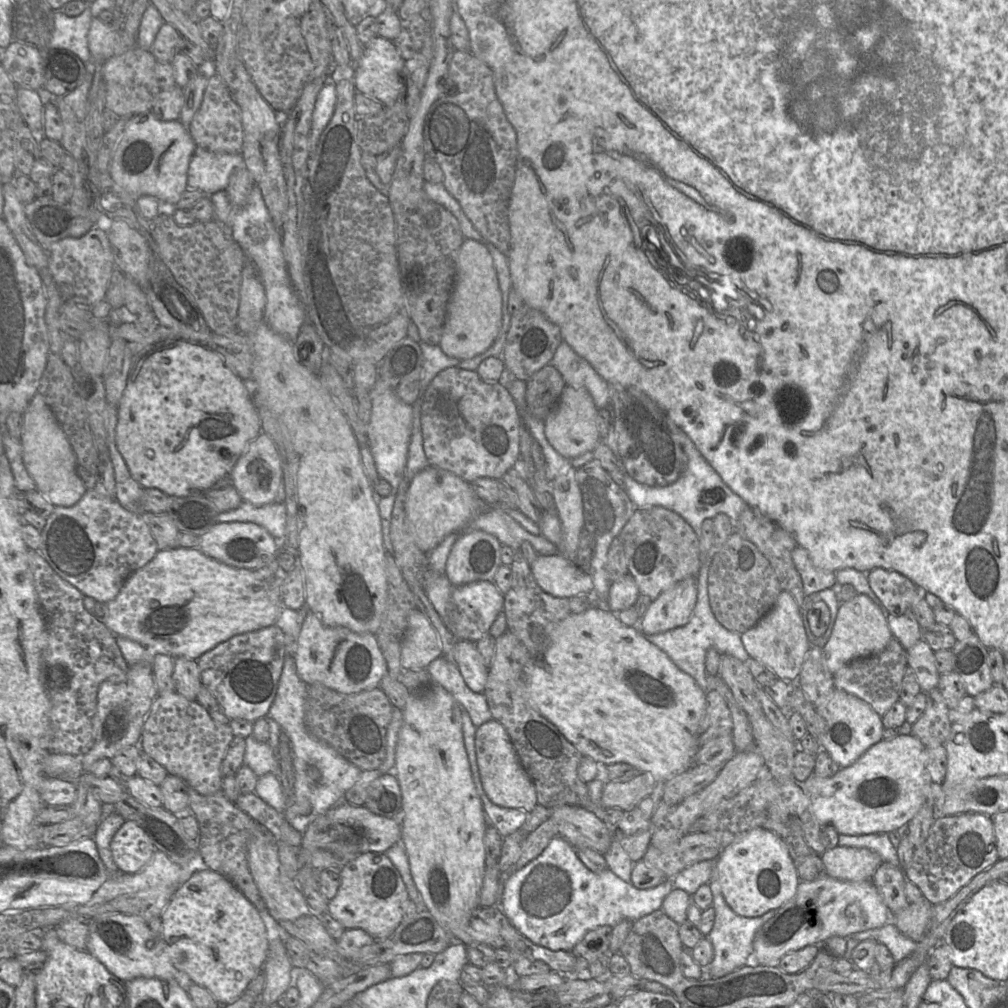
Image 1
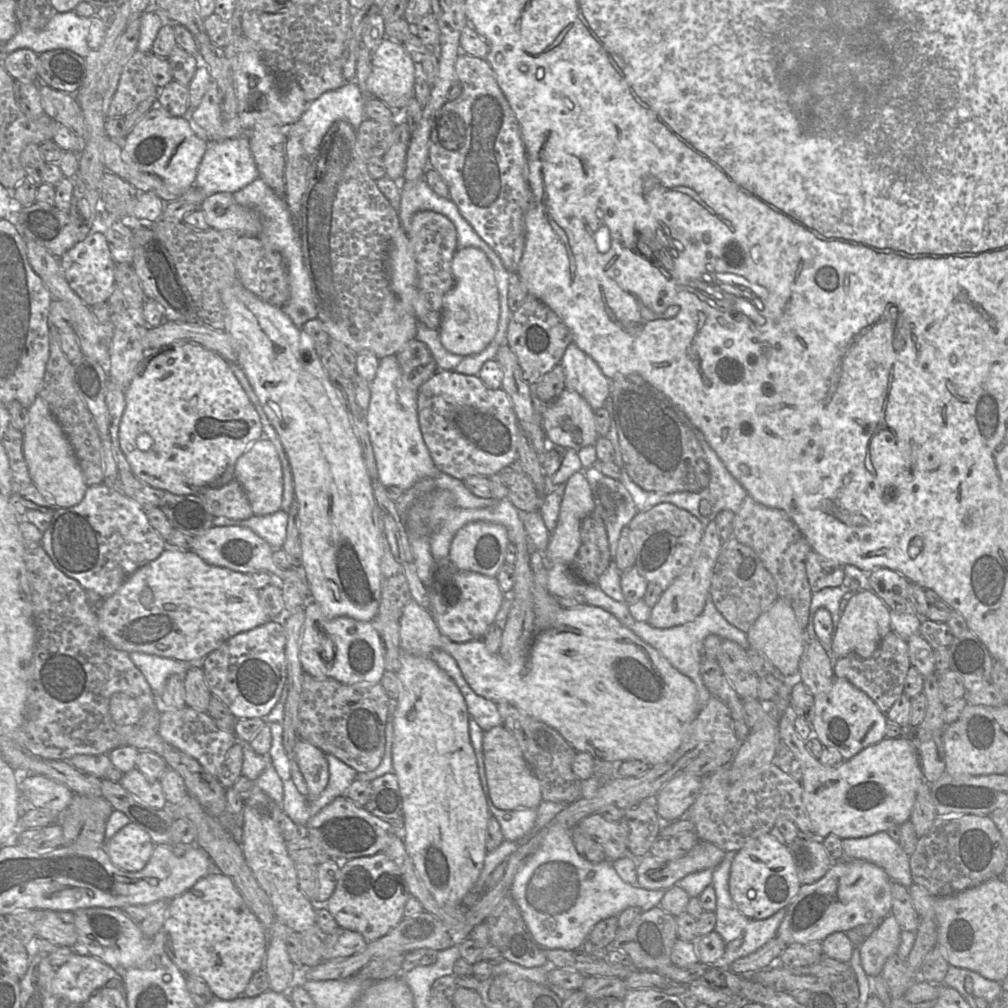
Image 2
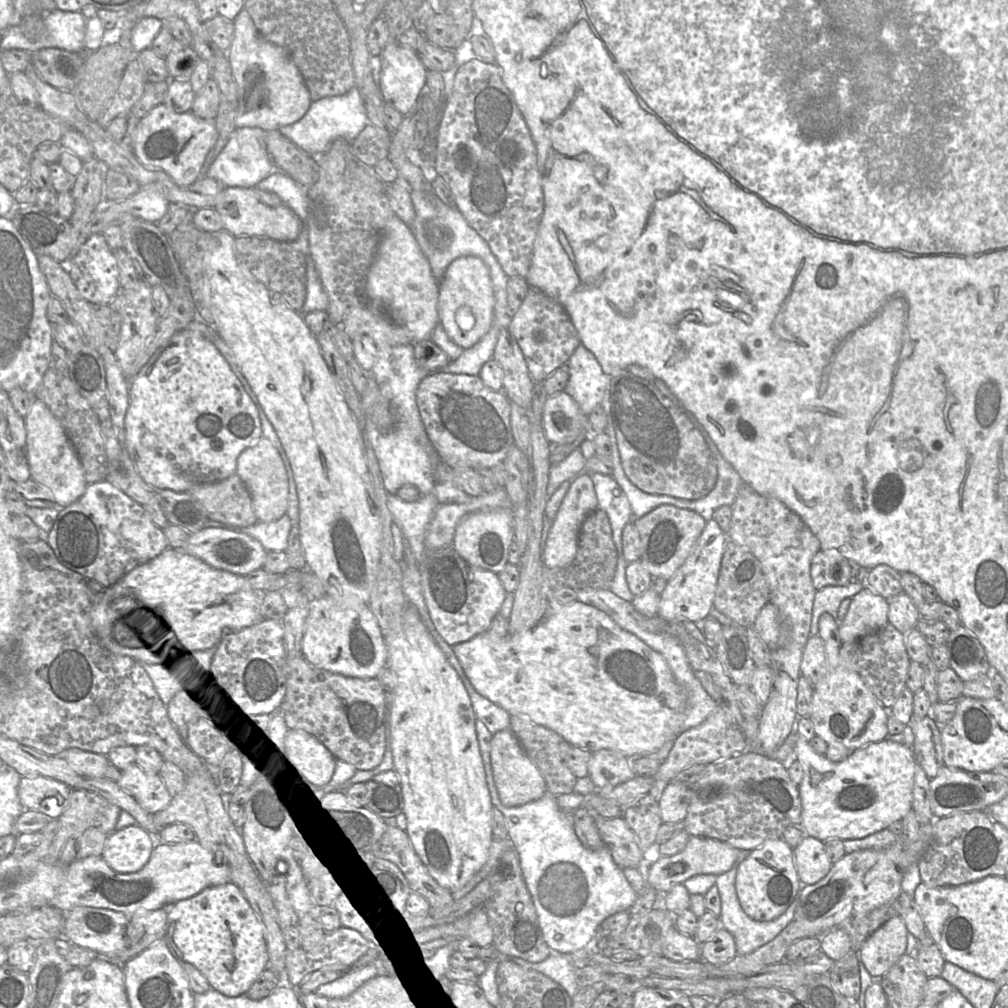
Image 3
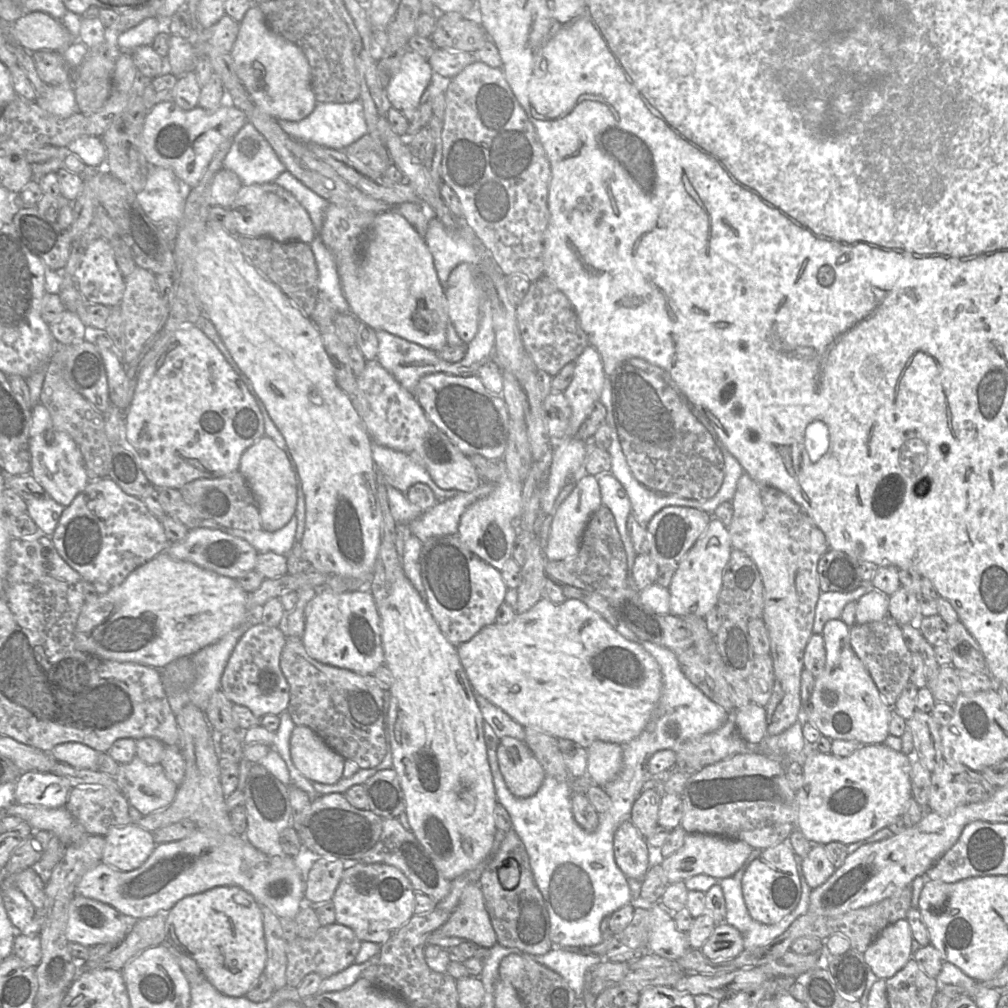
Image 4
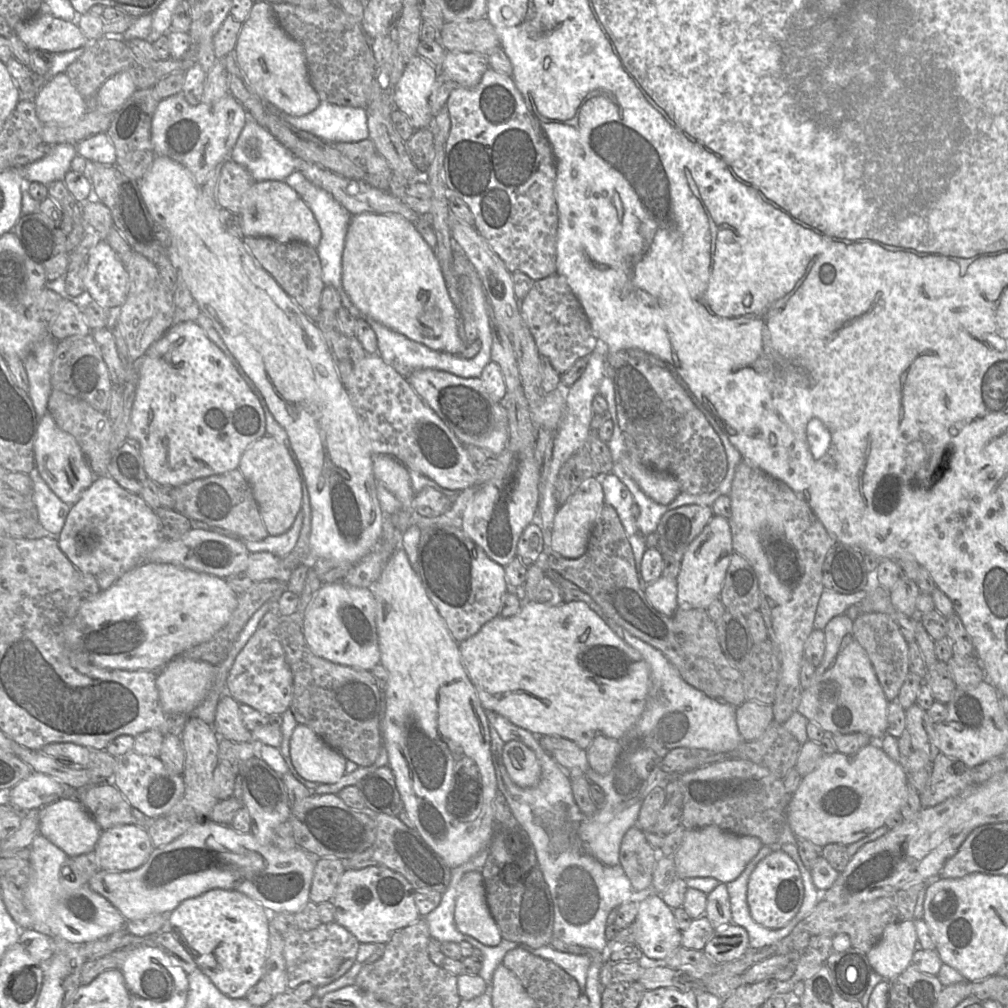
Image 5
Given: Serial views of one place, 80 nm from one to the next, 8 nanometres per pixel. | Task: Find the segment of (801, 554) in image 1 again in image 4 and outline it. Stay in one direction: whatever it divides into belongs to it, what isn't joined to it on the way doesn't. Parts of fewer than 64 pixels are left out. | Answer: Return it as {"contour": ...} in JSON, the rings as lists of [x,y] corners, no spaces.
{"contour":[[[828,549],[817,565],[821,592],[851,592],[860,587],[863,582],[859,563],[845,552]]]}

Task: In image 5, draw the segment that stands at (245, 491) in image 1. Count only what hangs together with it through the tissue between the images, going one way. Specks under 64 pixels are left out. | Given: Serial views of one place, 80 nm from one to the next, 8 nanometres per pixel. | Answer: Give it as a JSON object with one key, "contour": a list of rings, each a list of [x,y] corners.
{"contour":[[[270,435],[254,441],[242,453],[238,469],[250,484],[269,535],[287,532],[301,510],[302,488],[297,468],[287,448]]]}

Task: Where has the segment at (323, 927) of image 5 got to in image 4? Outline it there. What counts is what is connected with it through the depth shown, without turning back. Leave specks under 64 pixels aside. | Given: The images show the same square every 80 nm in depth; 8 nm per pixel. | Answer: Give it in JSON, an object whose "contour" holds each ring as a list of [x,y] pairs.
{"contour":[[[338,923],[321,926],[309,939],[297,936],[292,942],[286,943],[286,986],[298,987],[304,977],[310,973],[317,973],[326,979],[346,969],[354,963],[360,945],[361,941],[355,933],[347,926]]]}

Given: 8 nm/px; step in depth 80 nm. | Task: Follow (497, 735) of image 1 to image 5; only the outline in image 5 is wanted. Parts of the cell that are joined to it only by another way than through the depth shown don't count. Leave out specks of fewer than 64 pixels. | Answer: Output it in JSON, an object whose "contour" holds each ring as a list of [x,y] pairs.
{"contour":[[[520,741],[506,742],[503,764],[511,780],[521,788],[535,787],[541,778],[541,765],[535,753]]]}

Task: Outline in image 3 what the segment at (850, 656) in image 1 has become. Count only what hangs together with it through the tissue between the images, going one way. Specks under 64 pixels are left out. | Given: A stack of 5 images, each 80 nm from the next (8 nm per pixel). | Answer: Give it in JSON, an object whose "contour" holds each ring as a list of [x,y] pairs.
{"contour":[[[868,586],[851,598],[849,610],[839,626],[842,644],[858,641],[888,623],[889,601]]]}

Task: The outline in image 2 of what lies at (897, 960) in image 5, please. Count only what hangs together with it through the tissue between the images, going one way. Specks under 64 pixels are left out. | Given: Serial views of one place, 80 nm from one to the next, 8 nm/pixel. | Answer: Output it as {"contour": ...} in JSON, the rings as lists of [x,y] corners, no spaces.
{"contour":[[[889,914],[860,945],[861,964],[870,977],[881,974],[886,959],[897,954],[900,945],[901,927]]]}

